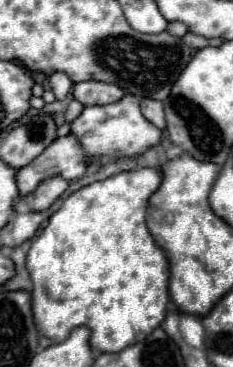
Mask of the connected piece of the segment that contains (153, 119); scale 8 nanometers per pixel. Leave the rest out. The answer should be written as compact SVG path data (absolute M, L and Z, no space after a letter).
M143 98L141 100L141 112L151 124L155 124L161 130L165 128L165 116L163 116L163 104L161 102L153 102L151 98Z

